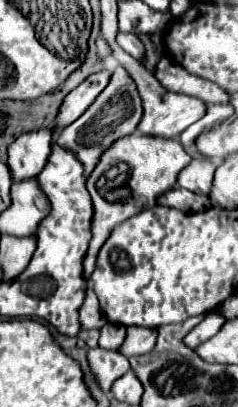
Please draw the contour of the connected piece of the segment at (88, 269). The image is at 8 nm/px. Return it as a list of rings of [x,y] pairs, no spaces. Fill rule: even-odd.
[[[131,134],[117,140],[99,160],[97,168],[87,180],[87,190],[93,200],[93,240],[85,256],[85,280],[93,274],[97,252],[109,238],[109,232],[137,212],[157,206],[157,198],[177,186],[181,168],[189,164],[191,156],[183,150],[179,140],[153,138],[143,134]]]

